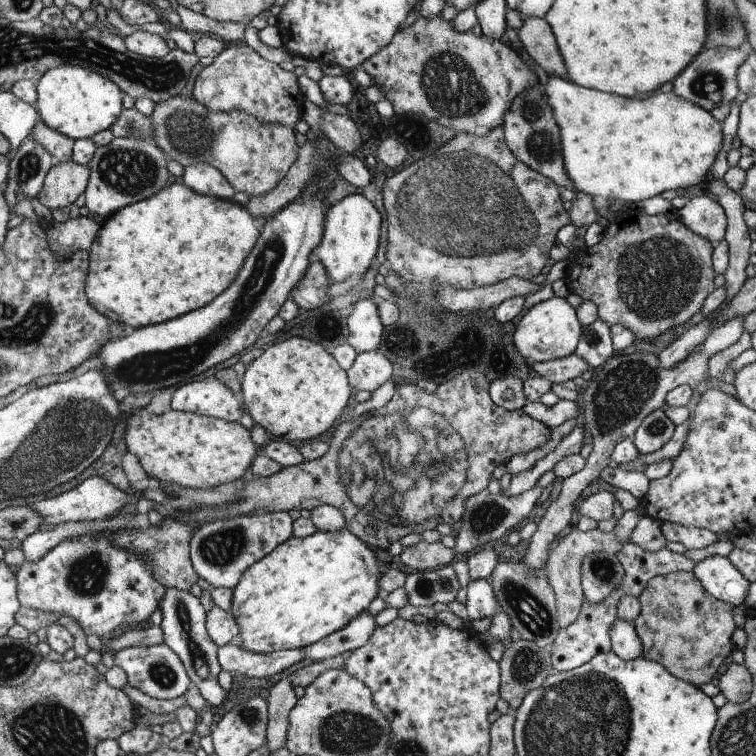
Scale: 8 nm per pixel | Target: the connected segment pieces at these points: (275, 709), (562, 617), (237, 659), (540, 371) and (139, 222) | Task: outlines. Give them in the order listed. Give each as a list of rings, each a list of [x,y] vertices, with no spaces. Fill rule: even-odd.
[[[290,678],[279,680],[270,690],[269,702],[269,741],[270,750],[285,746],[289,732],[289,714],[296,706],[297,698]]]
[[[597,528],[584,532],[574,529],[564,539],[560,540],[559,545],[549,554],[548,564],[546,564],[547,575],[557,600],[557,615],[559,616],[560,628],[568,628],[578,618],[583,603],[584,594],[581,587],[583,558],[594,550],[607,550],[616,555],[622,547],[623,544],[616,537],[614,530],[603,532]]]
[[[237,641],[219,647],[217,650],[217,659],[222,671],[231,672],[234,675],[244,674],[244,676],[268,678],[290,668],[290,666],[294,666],[294,664],[298,664],[300,660],[305,663],[305,654],[300,649],[286,649],[283,651],[274,651],[273,653],[258,654],[244,650]]]
[[[572,353],[561,359],[544,361],[543,363],[530,363],[531,372],[547,378],[551,383],[563,383],[582,376],[586,370],[595,368],[584,358]]]
[[[176,182],[159,190],[153,197],[117,210],[101,224],[89,250],[89,302],[98,312],[126,326],[126,330],[181,317],[208,305],[233,284],[260,234],[252,214],[242,205],[198,194],[185,184]]]

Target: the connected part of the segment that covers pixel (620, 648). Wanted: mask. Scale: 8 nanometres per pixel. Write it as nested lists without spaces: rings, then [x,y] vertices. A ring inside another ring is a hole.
[[[616,618],[611,626],[611,650],[624,660],[634,660],[642,656],[643,646],[637,635],[633,621]]]

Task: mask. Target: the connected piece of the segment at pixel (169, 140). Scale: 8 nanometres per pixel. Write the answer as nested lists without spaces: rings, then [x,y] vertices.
[[[184,94],[155,103],[150,118],[153,140],[168,157],[184,167],[198,163],[212,165],[226,177],[235,192],[244,192],[249,197],[260,197],[276,189],[298,156],[297,132],[291,126],[271,125],[243,110],[211,111]]]

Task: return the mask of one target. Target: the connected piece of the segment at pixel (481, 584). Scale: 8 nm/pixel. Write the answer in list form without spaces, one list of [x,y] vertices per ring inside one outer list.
[[[488,579],[468,580],[465,606],[469,614],[469,621],[480,618],[494,618],[499,612],[498,601]]]

